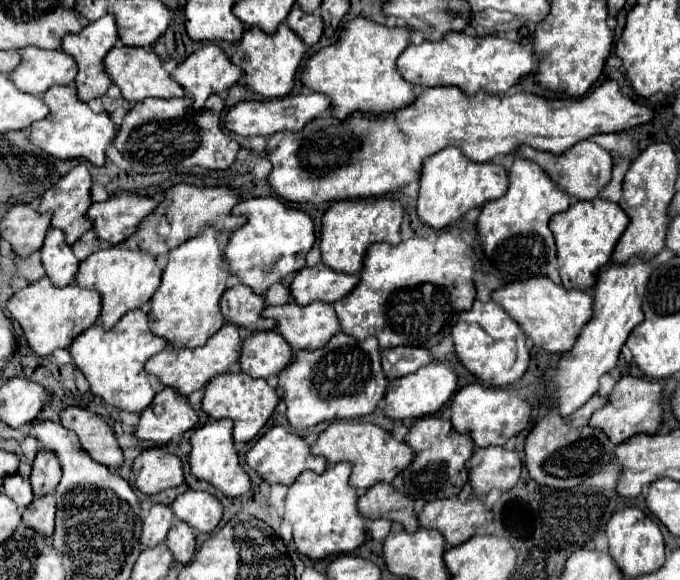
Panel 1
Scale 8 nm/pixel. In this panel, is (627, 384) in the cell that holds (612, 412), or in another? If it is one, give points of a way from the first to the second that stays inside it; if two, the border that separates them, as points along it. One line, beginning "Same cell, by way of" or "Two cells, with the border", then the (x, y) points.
Same cell, by way of (626, 411), (633, 393)

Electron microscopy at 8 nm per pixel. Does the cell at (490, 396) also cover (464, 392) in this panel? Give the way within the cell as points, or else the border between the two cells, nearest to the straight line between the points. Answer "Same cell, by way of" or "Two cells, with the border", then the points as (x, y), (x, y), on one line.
Same cell, by way of (477, 395)

